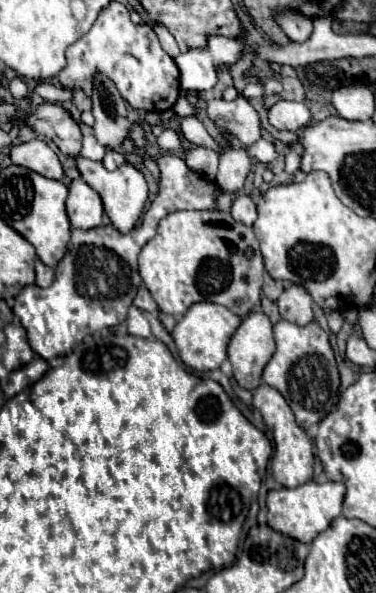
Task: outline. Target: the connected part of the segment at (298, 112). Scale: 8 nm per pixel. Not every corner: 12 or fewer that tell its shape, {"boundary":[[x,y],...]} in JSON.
{"boundary":[[275,102],[269,122],[277,130],[301,130],[311,114],[303,102]]}

